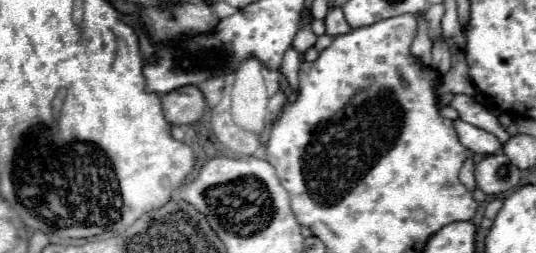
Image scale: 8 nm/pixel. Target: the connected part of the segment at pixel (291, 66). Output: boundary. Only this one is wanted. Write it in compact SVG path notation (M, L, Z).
M287 50L285 58L283 58L283 66L281 66L281 74L289 80L291 88L297 88L299 80L297 80L297 72L299 72L299 64L301 64L301 54L295 50Z

